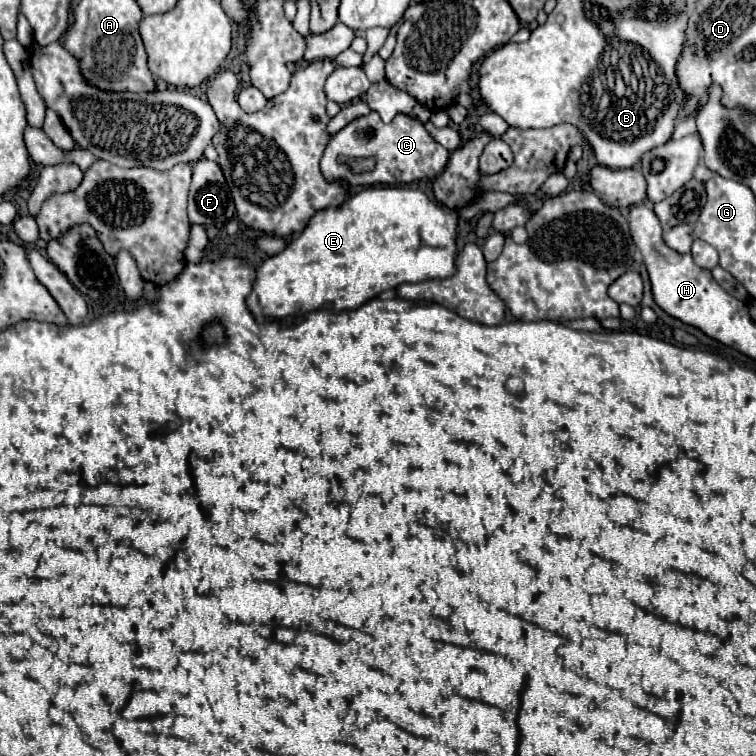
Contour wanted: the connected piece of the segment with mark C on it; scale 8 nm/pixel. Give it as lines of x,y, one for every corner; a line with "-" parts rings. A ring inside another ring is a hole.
369,112
367,116
361,116
341,128
331,142
325,148
323,160
321,160
321,172
327,180
345,180
349,184
357,186
371,186
377,182
383,184
399,184
399,182
415,182
423,178
435,178
445,170
445,164
449,160
449,150
437,144
429,132
423,128
419,120
413,116
395,116
391,124
385,124
377,112
-
347,156
353,160
365,160
373,158
375,168
371,172
357,174
347,164
339,164
339,158

